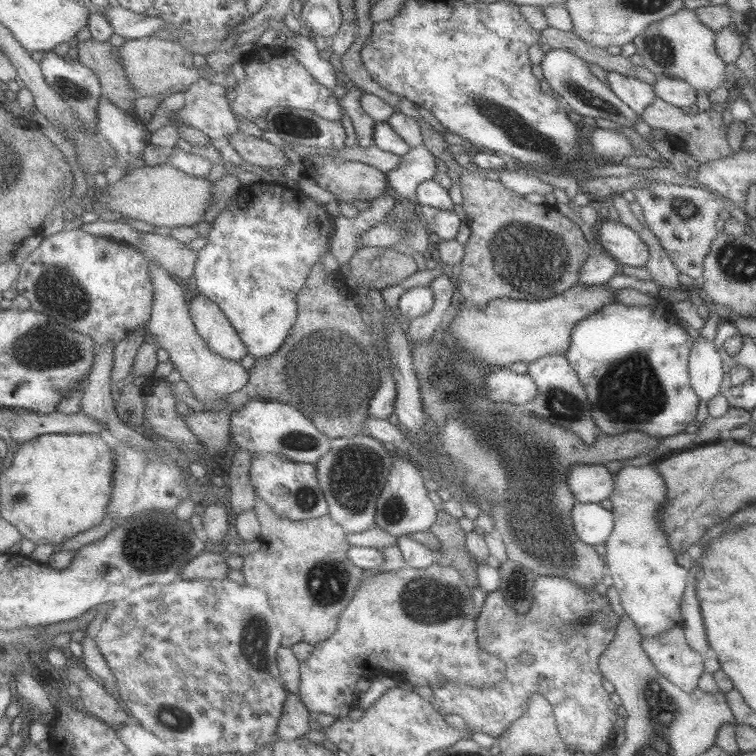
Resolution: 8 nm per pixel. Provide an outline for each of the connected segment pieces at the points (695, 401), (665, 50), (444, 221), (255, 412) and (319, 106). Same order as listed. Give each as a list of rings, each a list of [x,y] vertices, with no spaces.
[[[666,299],[663,302],[661,300],[660,305],[657,307],[655,307],[653,303],[646,306],[629,306],[615,300],[605,307],[599,308],[591,315],[586,316],[585,319],[582,319],[572,330],[572,342],[570,343],[569,350],[565,352],[565,355],[568,357],[569,363],[573,365],[573,368],[577,371],[581,383],[585,385],[589,401],[591,402],[591,413],[594,417],[594,422],[596,422],[596,425],[600,428],[601,433],[608,436],[616,436],[618,434],[634,431],[644,432],[644,434],[662,438],[675,436],[686,431],[687,426],[696,419],[696,412],[700,400],[699,396],[691,387],[689,377],[689,354],[693,342],[693,337],[685,328],[680,326],[678,319],[673,314],[671,305]]]
[[[682,8],[680,12],[650,24],[633,38],[633,43],[636,53],[644,60],[643,65],[658,77],[680,78],[696,91],[708,93],[727,84],[729,75],[725,70],[728,64],[718,56],[715,33],[698,20],[693,10]]]
[[[420,203],[416,210],[420,212],[435,235],[446,241],[458,238],[460,228],[462,228],[462,218],[454,209],[436,208]]]
[[[264,397],[246,403],[242,409],[233,413],[232,433],[238,447],[250,451],[254,457],[286,454],[290,461],[317,466],[333,448],[333,439],[322,432],[300,408]]]
[[[270,47],[270,58],[266,58],[265,63],[262,54],[258,54],[245,68],[246,79],[240,81],[238,87],[228,89],[228,97],[236,114],[255,123],[258,118],[268,118],[273,108],[287,106],[311,110],[330,120],[340,121],[344,118],[341,91],[332,91],[321,84],[294,53]]]

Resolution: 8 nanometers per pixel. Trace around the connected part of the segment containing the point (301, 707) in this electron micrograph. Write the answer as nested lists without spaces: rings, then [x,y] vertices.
[[[290,693],[290,700],[286,701],[286,715],[282,717],[278,739],[298,740],[308,736],[313,729],[311,725],[313,714],[303,701],[301,693]]]

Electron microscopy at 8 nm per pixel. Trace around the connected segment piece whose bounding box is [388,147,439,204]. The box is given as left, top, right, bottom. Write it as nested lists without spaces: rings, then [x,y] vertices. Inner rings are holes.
[[[428,148],[412,149],[398,170],[388,173],[389,185],[403,200],[412,204],[419,201],[419,186],[426,180],[434,179],[438,172],[436,154]]]

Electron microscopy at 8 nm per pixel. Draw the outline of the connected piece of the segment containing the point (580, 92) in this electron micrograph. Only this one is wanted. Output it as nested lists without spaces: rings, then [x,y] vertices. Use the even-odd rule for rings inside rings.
[[[550,49],[546,52],[541,62],[544,79],[552,88],[554,94],[562,97],[564,105],[582,116],[591,116],[594,119],[605,118],[617,122],[622,126],[634,128],[634,122],[638,117],[626,103],[618,99],[608,84],[600,82],[590,71],[590,66],[585,60],[566,49]]]

